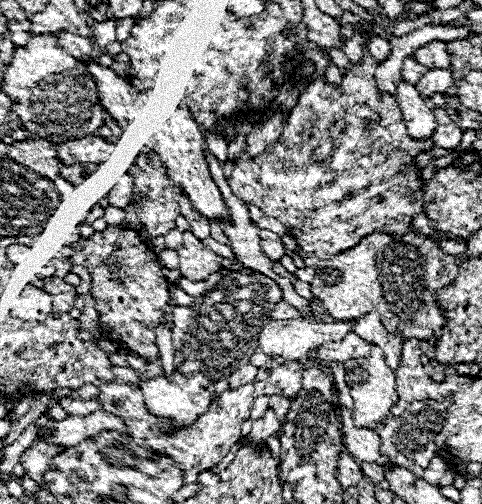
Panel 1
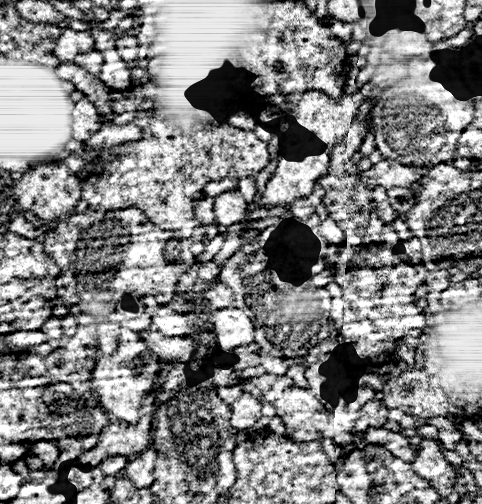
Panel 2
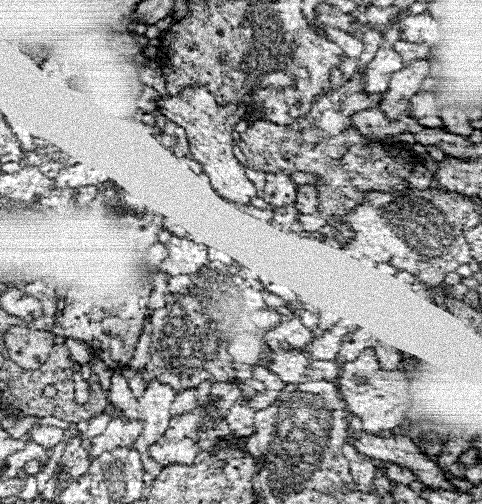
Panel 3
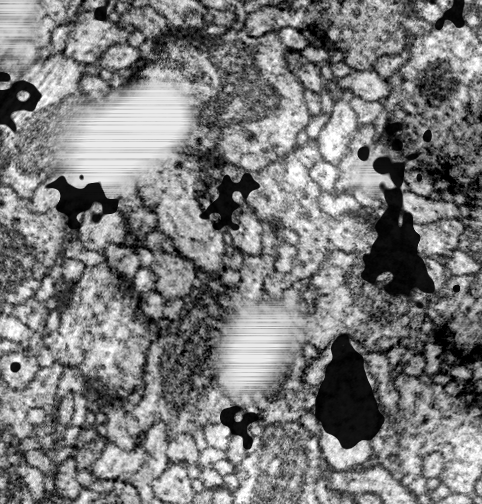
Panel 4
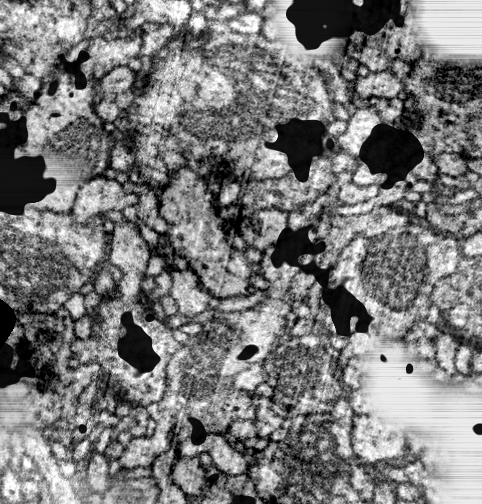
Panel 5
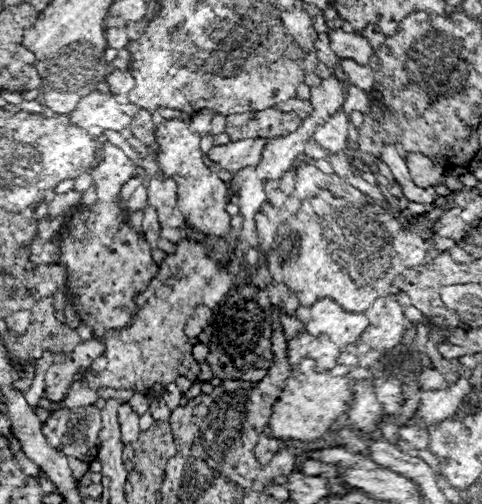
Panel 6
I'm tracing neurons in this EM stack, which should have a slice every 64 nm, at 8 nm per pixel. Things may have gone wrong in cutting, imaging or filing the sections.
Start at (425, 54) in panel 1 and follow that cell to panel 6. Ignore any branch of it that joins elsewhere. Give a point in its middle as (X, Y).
(358, 48)

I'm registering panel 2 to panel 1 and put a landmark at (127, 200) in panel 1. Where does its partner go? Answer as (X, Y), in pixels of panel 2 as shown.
(376, 215)

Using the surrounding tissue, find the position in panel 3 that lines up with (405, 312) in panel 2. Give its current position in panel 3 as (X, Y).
(77, 316)

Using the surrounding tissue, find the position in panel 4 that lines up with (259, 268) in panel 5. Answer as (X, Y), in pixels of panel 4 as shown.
(239, 256)

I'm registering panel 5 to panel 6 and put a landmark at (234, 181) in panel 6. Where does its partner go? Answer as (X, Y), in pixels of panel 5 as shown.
(263, 257)

